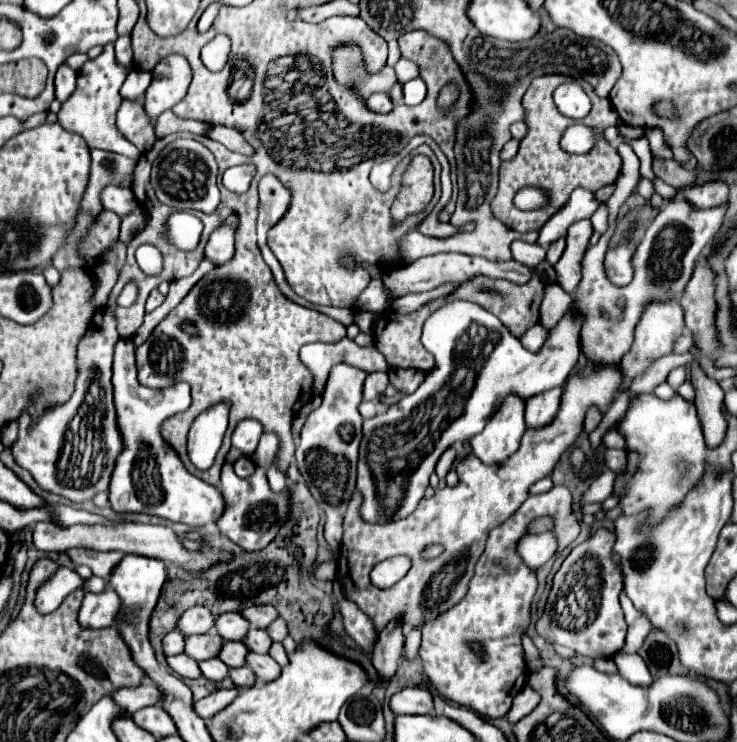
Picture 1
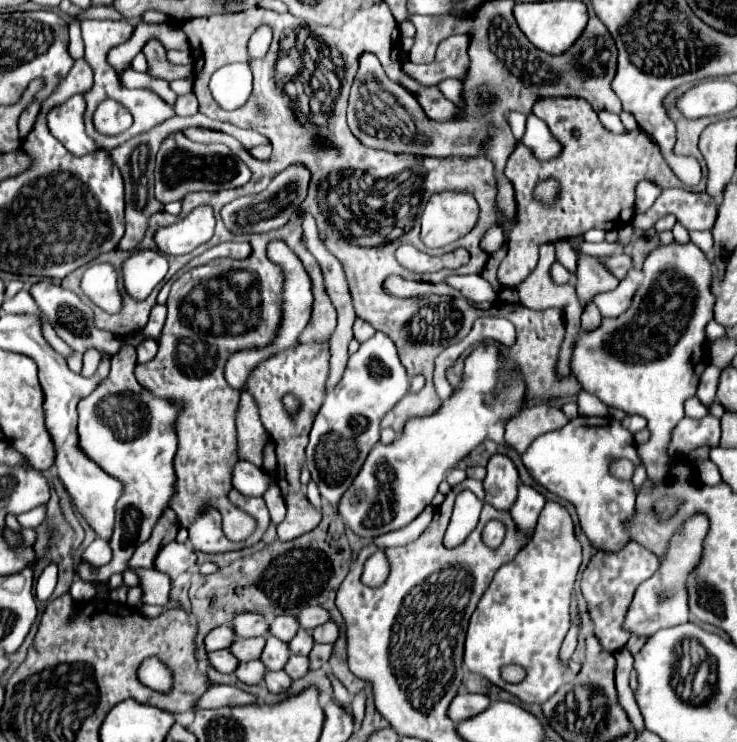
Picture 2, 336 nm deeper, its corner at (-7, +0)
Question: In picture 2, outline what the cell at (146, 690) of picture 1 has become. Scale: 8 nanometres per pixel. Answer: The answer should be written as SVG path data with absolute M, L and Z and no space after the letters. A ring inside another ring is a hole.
M211 686L205 696L199 700L199 708L223 708L223 706L245 706L245 704L257 704L259 698L253 694L247 694L235 686Z

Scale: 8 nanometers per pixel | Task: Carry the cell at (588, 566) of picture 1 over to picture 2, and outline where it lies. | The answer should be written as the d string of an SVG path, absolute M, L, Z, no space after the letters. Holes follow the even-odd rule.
M629 542L617 554L597 552L591 558L589 568L583 572L583 578L581 578L581 590L583 590L583 596L589 604L589 612L591 612L593 626L595 626L593 632L605 650L617 652L627 644L629 632L621 630L623 616L627 614L627 608L629 608L633 594L635 594L635 588L643 580L651 578L657 572L657 568L659 568L659 558L653 552L647 552L647 548L643 548L637 542Z

